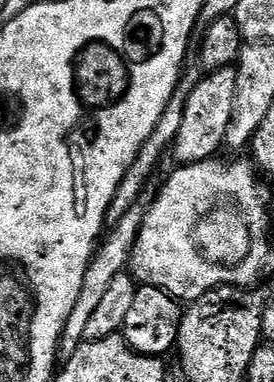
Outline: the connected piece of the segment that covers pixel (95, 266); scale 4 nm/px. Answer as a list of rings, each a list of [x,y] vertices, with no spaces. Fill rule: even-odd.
[[[139,202],[134,204],[132,210],[128,210],[128,214],[118,224],[113,225],[113,228],[110,230],[112,232],[110,233],[109,231],[105,235],[105,238],[95,251],[94,259],[90,261],[90,266],[84,276],[84,286],[80,290],[80,298],[76,298],[76,306],[72,306],[72,314],[68,314],[68,322],[62,331],[60,352],[63,357],[71,356],[86,340],[84,329],[88,327],[91,314],[97,309],[112,280],[127,271],[130,255],[138,241],[138,235],[146,218],[147,209],[145,203]]]

